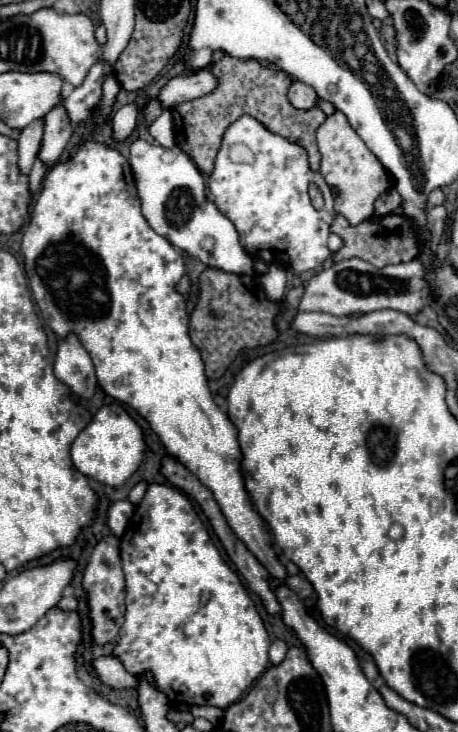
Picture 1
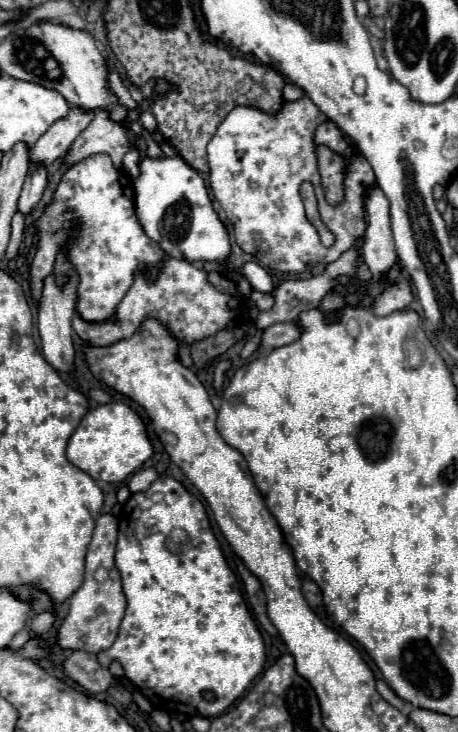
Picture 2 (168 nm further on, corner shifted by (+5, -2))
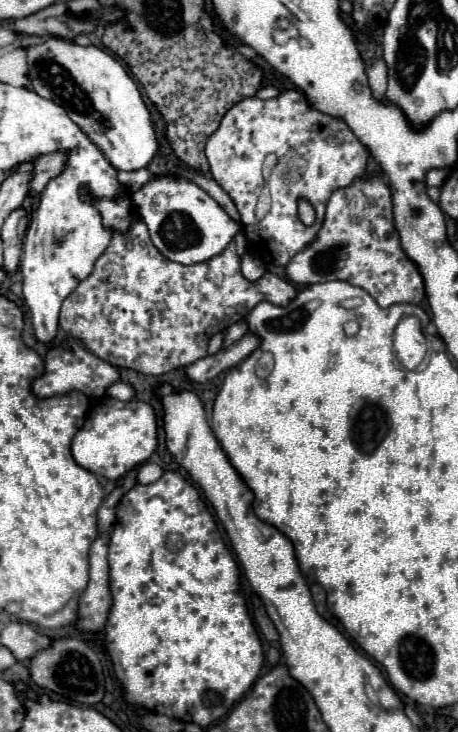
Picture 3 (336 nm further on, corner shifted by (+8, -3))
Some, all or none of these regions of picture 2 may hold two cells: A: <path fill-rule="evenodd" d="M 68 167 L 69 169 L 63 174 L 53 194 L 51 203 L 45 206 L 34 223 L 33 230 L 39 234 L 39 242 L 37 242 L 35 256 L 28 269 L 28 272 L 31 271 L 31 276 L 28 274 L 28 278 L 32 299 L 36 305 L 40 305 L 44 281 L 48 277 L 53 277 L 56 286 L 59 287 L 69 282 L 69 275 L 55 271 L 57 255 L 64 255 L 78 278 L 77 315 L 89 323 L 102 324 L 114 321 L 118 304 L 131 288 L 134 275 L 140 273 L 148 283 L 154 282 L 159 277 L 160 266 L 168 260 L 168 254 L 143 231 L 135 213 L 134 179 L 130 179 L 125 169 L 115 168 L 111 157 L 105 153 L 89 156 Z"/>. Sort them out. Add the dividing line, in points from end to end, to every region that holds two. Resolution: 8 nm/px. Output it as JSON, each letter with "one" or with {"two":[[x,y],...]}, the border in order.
{"A":"one"}

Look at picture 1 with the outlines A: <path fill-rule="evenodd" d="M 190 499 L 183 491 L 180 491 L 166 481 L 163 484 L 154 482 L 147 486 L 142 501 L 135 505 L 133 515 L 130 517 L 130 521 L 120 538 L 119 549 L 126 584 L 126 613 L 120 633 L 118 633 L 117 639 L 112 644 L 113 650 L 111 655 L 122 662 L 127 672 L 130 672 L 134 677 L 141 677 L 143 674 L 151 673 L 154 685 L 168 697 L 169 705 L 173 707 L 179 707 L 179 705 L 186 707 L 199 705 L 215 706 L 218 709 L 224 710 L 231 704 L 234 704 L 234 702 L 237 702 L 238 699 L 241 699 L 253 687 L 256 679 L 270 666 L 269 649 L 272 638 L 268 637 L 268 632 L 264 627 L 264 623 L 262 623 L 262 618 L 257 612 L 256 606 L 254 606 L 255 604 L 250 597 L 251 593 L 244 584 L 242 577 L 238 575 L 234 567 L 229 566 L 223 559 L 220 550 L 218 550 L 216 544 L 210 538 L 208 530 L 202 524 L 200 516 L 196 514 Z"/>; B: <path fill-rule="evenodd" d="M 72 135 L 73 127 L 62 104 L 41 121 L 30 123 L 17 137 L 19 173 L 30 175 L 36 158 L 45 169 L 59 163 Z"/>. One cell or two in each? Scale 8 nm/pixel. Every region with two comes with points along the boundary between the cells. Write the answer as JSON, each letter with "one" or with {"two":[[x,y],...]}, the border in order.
{"A":"one","B":{"two":[[42,120],[41,142],[36,154],[37,157]]}}

